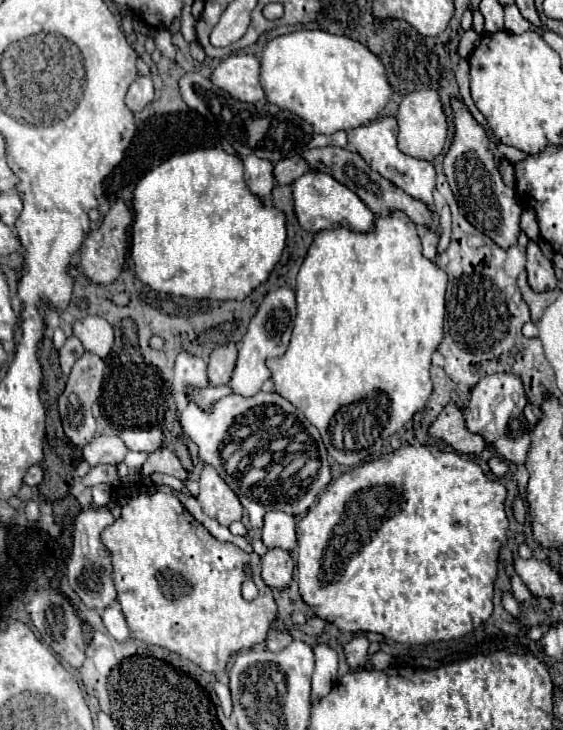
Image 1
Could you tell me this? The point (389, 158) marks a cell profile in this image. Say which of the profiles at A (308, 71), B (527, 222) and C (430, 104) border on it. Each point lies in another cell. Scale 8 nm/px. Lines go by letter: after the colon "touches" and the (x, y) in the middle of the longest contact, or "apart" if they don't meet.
A: touches (364, 124)
B: apart
C: touches (401, 149)

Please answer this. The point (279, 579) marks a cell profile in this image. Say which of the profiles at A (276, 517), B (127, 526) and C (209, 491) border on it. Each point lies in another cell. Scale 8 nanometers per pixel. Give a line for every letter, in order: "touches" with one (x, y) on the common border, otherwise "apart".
A: touches (281, 548)
B: touches (261, 576)
C: apart

